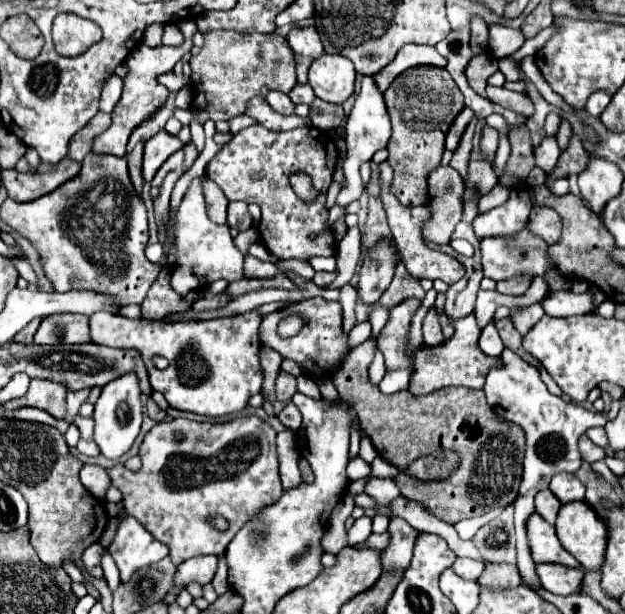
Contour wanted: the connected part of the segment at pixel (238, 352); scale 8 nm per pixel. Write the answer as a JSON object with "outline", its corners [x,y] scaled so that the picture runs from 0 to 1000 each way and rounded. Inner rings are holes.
{"outline":[[[166,505],[144,515],[144,544],[150,560],[221,570],[230,583],[243,632],[259,638],[275,664],[326,678],[362,678],[387,671],[397,648],[419,632],[422,606],[413,580],[416,524],[419,511],[413,505],[371,518],[291,528],[205,521]],[[250,577],[272,590],[266,603],[250,603],[243,596],[243,580]]]}

